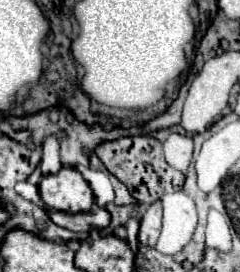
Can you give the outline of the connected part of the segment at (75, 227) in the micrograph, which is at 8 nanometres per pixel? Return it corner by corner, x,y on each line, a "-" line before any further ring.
93,206
91,212
81,212
81,214
65,214
65,212
57,212
57,210
51,210
49,212
51,220
67,230
73,230
73,232
91,232
91,230
103,230
109,226
111,222
111,214
105,210
105,208
99,208
99,206

